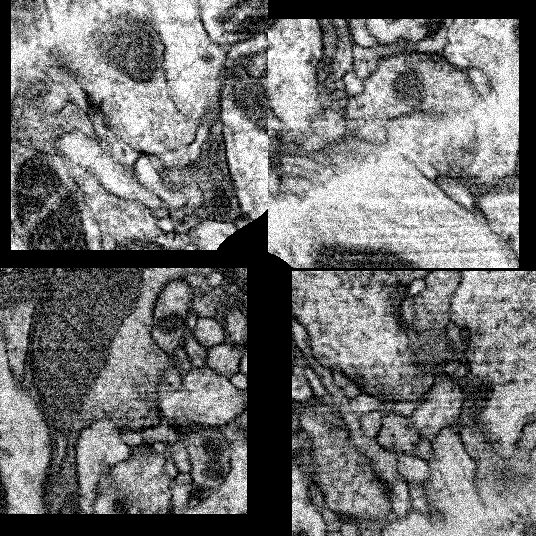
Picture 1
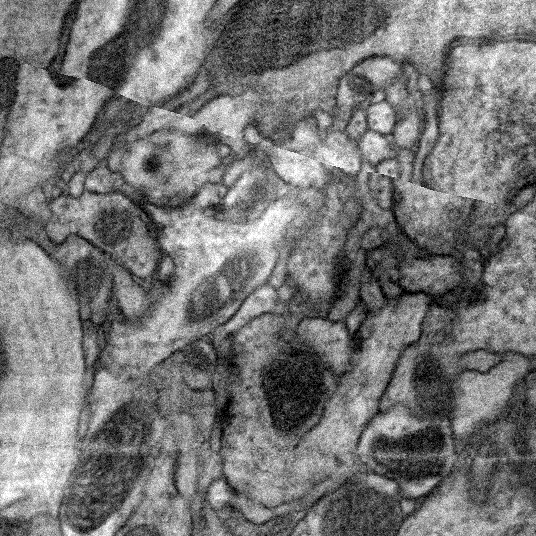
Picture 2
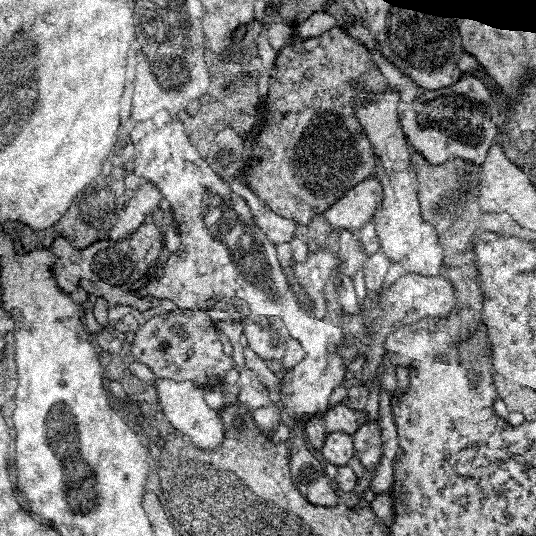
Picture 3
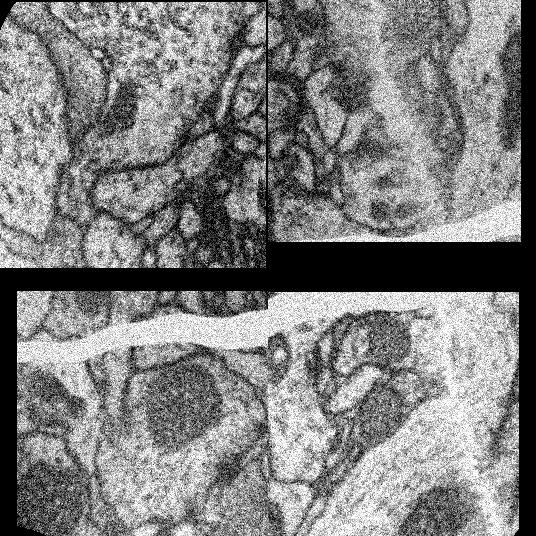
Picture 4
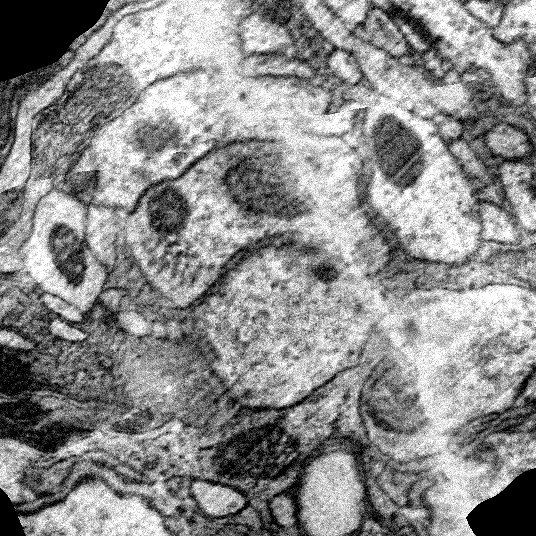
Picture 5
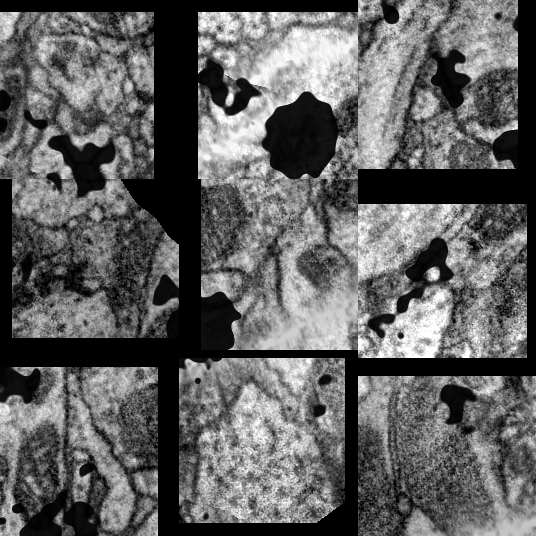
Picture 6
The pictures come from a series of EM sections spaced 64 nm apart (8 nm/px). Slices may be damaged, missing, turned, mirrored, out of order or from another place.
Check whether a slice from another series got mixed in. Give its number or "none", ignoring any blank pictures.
5

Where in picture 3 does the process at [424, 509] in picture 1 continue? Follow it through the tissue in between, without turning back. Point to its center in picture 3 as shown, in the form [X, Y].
[368, 235]

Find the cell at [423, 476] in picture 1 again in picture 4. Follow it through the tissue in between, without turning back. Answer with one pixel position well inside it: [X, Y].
[161, 223]

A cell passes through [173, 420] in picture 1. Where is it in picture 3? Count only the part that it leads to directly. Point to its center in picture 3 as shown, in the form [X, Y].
[234, 259]

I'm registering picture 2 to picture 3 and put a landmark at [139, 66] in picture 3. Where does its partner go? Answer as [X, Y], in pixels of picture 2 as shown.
[91, 426]

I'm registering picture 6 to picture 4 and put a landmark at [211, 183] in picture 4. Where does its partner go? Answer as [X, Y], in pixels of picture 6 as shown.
[275, 25]

